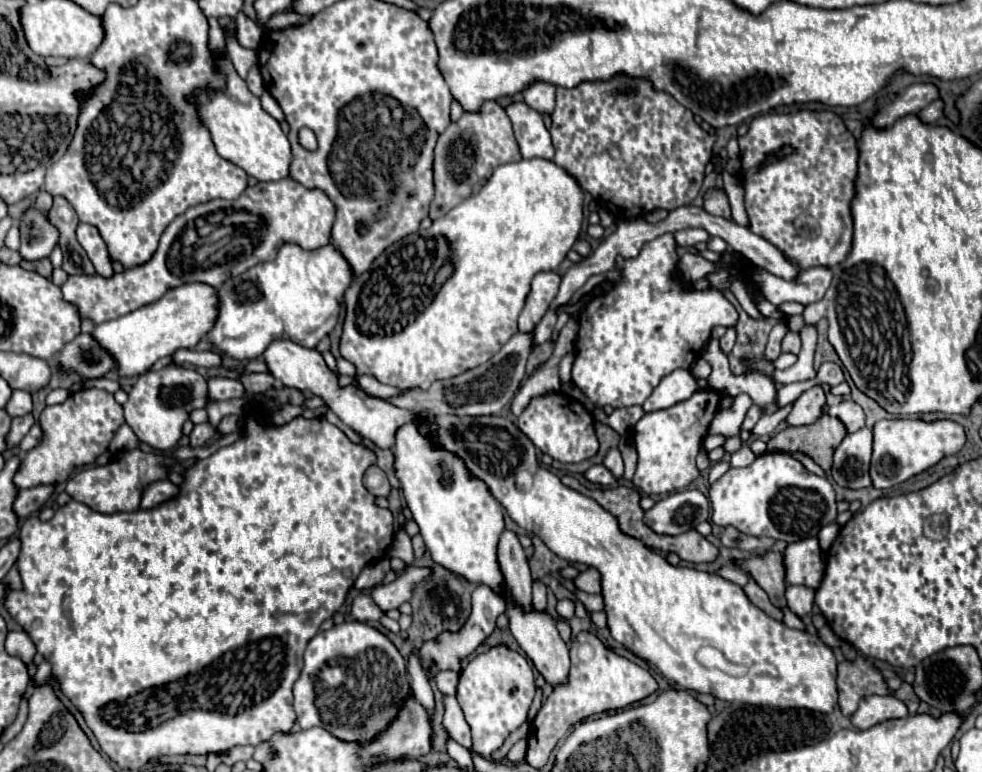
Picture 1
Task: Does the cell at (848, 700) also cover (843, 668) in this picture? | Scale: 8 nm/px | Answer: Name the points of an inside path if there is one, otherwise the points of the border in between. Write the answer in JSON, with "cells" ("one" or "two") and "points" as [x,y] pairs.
{"cells":"one","points":[[842,684]]}

